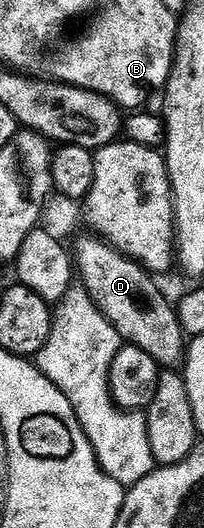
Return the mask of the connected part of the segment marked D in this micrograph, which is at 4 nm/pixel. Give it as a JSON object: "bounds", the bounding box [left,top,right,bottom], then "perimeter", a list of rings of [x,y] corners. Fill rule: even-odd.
{"bounds":[74,232,186,368],"perimeter":[[[88,232],[85,238],[76,242],[74,250],[74,270],[78,275],[79,285],[92,297],[98,312],[110,320],[110,324],[119,332],[121,339],[129,346],[142,348],[142,352],[149,354],[156,365],[161,368],[176,368],[186,357],[186,335],[180,326],[179,316],[173,303],[164,299],[162,291],[156,287],[157,279],[144,267],[138,265],[133,258],[128,258],[122,252],[115,250],[103,238]]]}

